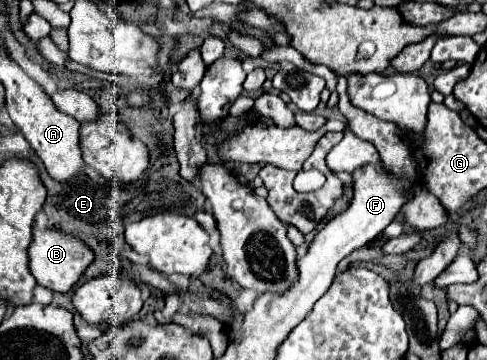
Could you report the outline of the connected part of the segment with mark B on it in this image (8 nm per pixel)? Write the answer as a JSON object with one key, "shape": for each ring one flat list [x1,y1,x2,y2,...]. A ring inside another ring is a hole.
{"shape":[[34,226,34,238,28,246,28,260,28,268,40,286,46,286,54,292,68,292,80,280,86,266,94,260,94,252,72,234,50,228,40,230]]}

